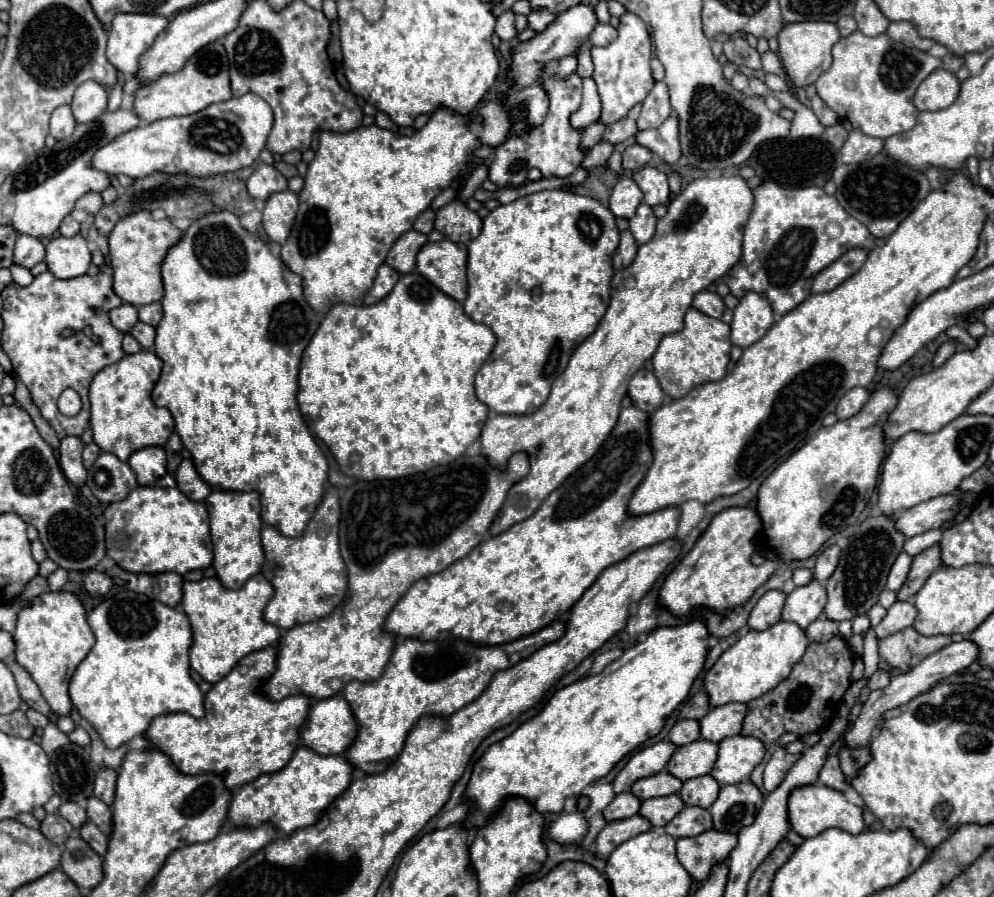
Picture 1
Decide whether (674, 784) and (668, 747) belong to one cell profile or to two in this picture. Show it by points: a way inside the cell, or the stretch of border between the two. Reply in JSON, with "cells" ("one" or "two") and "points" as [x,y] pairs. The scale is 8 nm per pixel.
{"cells":"two","points":[[631,791],[633,784],[637,780],[658,774],[666,769]]}

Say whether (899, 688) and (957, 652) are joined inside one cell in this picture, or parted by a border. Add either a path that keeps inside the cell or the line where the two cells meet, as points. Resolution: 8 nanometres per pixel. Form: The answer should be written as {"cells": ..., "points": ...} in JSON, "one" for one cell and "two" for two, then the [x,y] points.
{"cells":"one","points":[[929,668]]}

